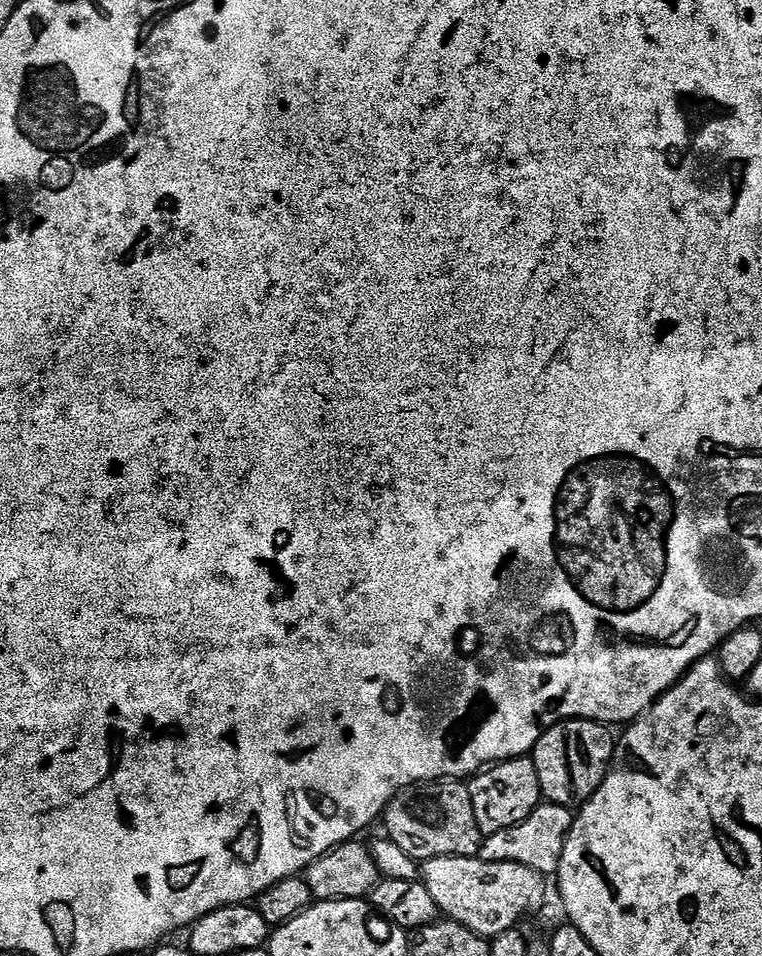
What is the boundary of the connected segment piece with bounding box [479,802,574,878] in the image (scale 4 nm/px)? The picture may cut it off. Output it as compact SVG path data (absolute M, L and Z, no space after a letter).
M541 802L518 826L510 830L498 830L498 834L484 836L480 841L479 859L486 862L518 862L518 866L530 866L530 870L545 878L555 877L560 870L562 850L566 850L566 838L572 829L573 809Z

